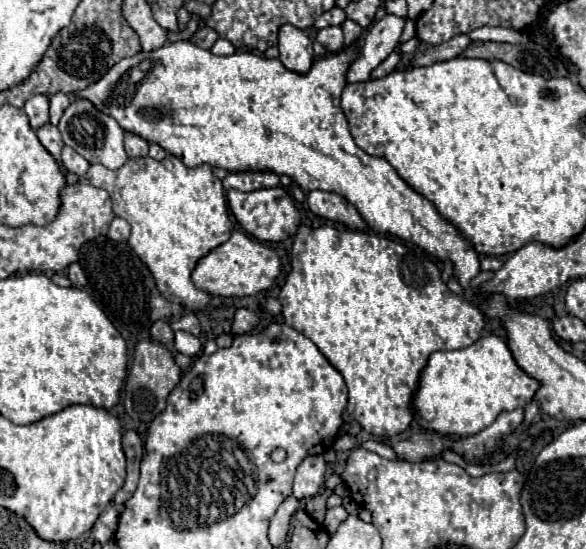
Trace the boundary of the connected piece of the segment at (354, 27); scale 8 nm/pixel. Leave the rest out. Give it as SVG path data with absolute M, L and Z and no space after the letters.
M346 20L344 24L342 24L342 30L344 30L344 40L346 40L346 46L350 46L354 40L358 40L360 36L362 36L362 28L356 24L356 22L352 22L352 20Z

